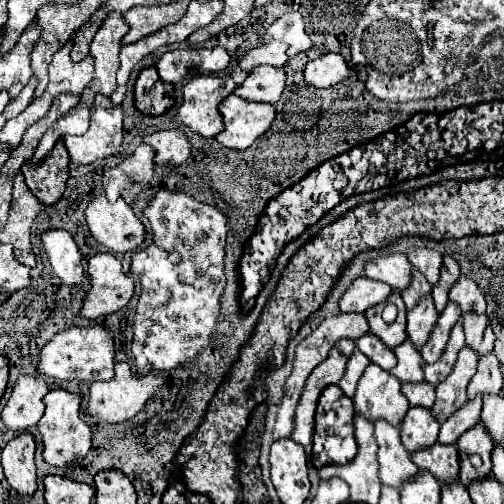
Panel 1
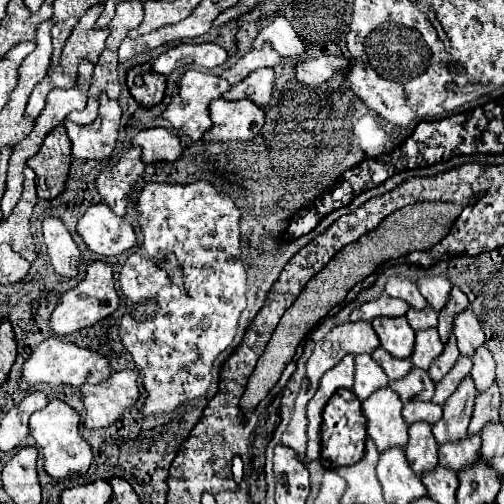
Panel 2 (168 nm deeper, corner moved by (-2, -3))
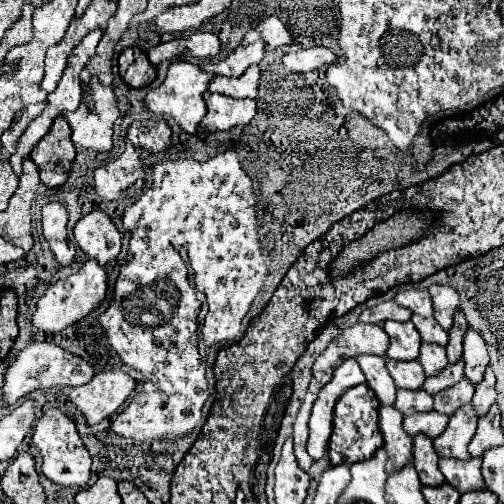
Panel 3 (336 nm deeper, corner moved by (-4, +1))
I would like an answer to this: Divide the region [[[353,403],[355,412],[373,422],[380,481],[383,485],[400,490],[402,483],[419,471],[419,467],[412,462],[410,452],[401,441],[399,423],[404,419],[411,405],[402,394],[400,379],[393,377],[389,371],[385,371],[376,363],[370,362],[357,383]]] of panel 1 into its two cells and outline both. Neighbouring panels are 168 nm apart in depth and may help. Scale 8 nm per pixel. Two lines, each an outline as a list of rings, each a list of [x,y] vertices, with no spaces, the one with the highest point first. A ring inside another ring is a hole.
[[[371,362],[357,383],[353,403],[355,412],[371,422],[385,419],[396,426],[411,406],[402,394],[400,379]]]
[[[385,419],[374,421],[373,425],[380,481],[400,490],[402,483],[416,475],[419,467],[412,462],[410,452],[402,444],[399,426],[391,425]]]

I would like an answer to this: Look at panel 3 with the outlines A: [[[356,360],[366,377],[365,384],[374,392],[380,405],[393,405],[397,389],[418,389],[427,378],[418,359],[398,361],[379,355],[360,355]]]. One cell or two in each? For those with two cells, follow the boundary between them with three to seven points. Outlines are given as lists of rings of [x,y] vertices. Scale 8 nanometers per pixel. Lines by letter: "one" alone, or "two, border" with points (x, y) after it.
A: two, border (385, 357), (387, 371), (397, 388)

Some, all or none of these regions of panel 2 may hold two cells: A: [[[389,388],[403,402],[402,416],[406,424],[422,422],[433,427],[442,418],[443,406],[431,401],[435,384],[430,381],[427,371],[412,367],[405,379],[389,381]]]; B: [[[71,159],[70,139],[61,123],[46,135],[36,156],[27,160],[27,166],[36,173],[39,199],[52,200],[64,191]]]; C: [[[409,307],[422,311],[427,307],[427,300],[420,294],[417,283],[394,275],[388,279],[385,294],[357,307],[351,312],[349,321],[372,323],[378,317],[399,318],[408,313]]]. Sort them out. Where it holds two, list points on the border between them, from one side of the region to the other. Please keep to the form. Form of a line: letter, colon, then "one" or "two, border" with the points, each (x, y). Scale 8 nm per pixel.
A: two, border (431, 401), (423, 402), (420, 399), (410, 399), (403, 404)
B: one
C: two, border (385, 293), (401, 299), (408, 307)

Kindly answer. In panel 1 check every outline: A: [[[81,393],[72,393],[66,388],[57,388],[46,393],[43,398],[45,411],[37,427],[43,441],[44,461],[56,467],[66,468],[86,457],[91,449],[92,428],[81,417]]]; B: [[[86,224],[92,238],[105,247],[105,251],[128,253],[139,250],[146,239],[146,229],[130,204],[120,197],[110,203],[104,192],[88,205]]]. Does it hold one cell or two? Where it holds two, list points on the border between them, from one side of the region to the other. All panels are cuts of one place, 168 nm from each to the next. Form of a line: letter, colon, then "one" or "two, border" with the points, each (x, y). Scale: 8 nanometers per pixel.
A: one
B: one

